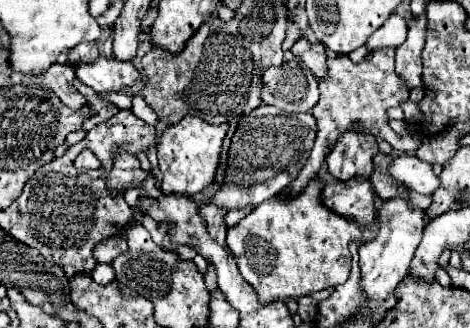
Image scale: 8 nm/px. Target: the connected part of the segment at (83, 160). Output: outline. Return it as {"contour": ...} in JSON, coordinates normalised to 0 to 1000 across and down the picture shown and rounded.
{"contour":[[[191,457],[174,463],[174,470],[157,488],[157,500],[162,500],[162,506],[179,506],[179,512],[209,512],[209,488],[204,488],[204,476],[200,476]]]}

